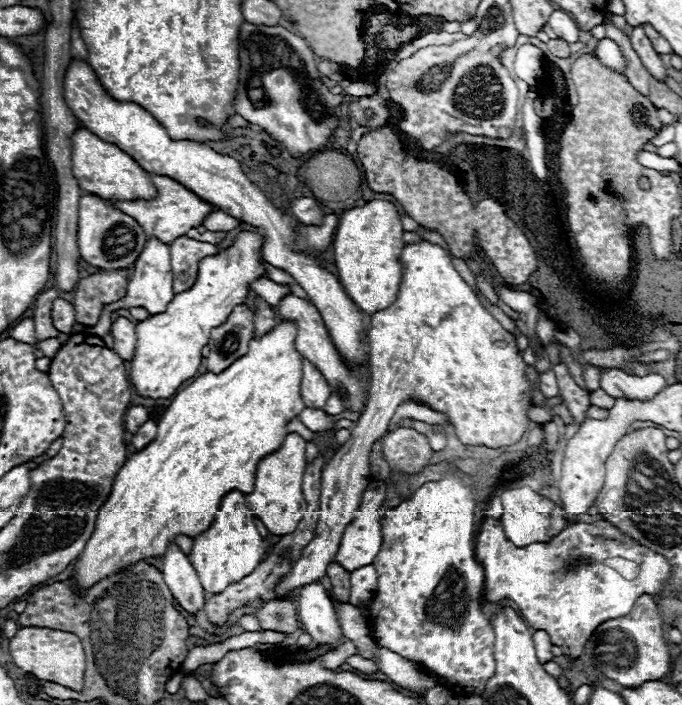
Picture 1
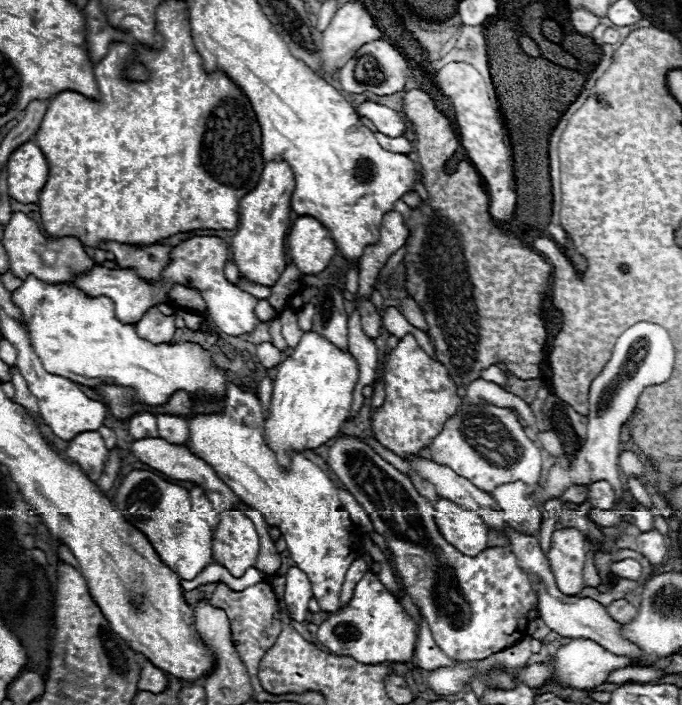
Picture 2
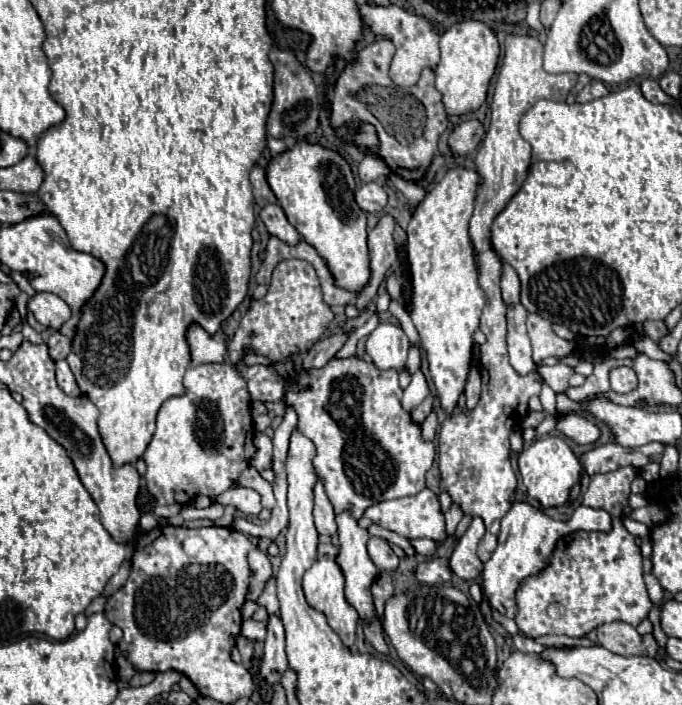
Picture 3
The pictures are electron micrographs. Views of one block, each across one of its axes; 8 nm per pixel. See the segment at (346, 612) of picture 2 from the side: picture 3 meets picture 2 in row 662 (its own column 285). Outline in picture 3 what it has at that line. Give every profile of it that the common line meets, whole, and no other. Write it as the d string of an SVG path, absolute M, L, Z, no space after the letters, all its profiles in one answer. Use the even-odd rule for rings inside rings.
M358 356L346 360L332 358L320 370L292 372L292 368L292 360L276 364L278 374L286 380L292 380L292 386L286 392L286 402L298 412L298 430L316 444L314 468L324 482L324 490L336 514L348 510L356 520L360 520L364 510L372 504L390 498L412 496L424 490L424 474L430 470L436 450L432 442L422 440L420 424L416 424L400 406L402 390L398 386L396 370L376 370L376 366L360 360Z

